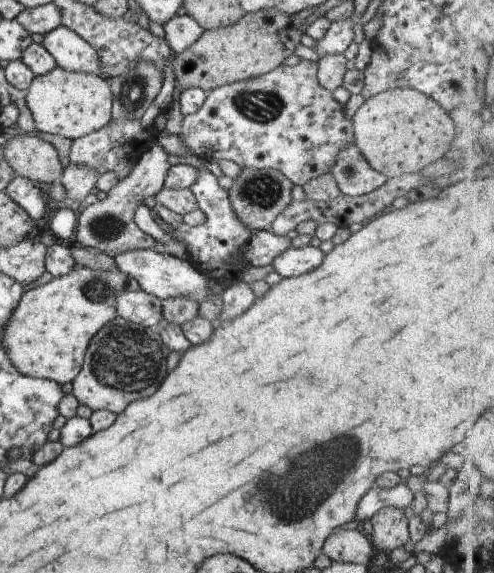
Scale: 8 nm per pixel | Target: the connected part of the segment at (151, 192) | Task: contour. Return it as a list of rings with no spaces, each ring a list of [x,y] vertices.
[[[157,144],[142,154],[136,162],[132,174],[122,183],[119,181],[107,195],[96,196],[78,215],[78,224],[74,232],[75,244],[90,247],[104,254],[122,254],[128,250],[155,249],[159,244],[148,234],[144,234],[134,222],[135,209],[146,198],[154,197],[164,188],[166,174],[172,165],[168,162],[168,152]]]

